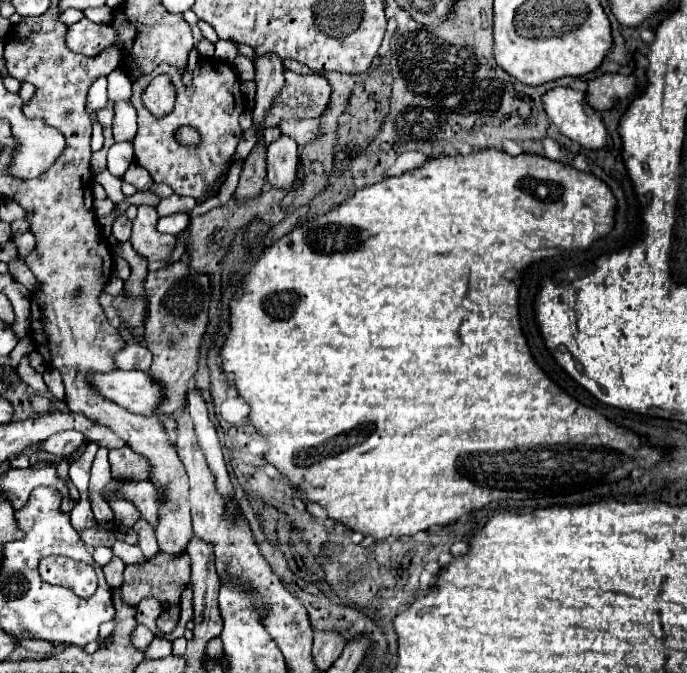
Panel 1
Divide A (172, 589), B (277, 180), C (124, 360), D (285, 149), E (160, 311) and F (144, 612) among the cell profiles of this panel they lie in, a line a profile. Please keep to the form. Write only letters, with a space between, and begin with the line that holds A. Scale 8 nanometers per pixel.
A
B D
C
E
F

